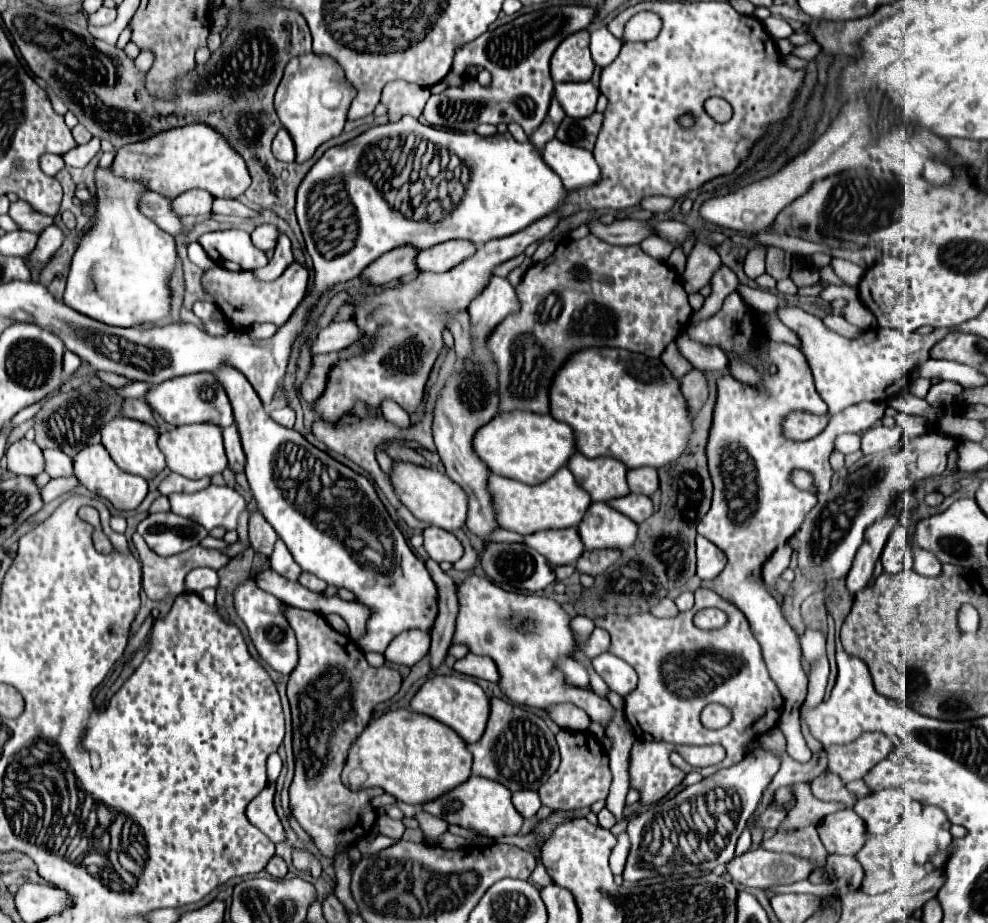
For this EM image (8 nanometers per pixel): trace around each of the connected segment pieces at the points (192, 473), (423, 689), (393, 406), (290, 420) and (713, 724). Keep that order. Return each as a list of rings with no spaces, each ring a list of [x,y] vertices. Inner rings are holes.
[[[216,424],[178,426],[170,432],[160,434],[158,448],[166,456],[168,468],[186,478],[196,480],[196,478],[204,478],[204,476],[214,476],[214,474],[224,472],[228,466],[226,456],[224,456],[224,446],[222,446],[222,428],[216,428]]]
[[[456,676],[428,678],[420,686],[420,690],[412,696],[410,708],[416,710],[418,714],[426,714],[426,716],[436,718],[438,722],[450,726],[456,734],[460,734],[464,738],[466,744],[480,740],[480,736],[484,734],[484,728],[486,728],[486,720],[488,720],[488,696],[484,694],[484,690],[476,682],[456,678]]]
[[[384,400],[384,404],[380,408],[382,408],[380,412],[384,414],[386,420],[390,420],[390,422],[402,426],[402,428],[406,428],[410,424],[410,416],[394,400]]]
[[[290,406],[272,410],[270,416],[272,416],[278,424],[282,424],[282,426],[286,426],[286,428],[292,428],[292,426],[294,426],[294,420],[296,420],[296,414],[294,414],[294,410],[292,410]]]
[[[708,704],[702,710],[700,720],[702,720],[702,724],[706,728],[722,728],[722,726],[726,726],[730,722],[730,710],[722,708],[720,704]]]

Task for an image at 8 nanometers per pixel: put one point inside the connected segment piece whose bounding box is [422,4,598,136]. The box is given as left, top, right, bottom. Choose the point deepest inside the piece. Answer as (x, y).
(518, 54)

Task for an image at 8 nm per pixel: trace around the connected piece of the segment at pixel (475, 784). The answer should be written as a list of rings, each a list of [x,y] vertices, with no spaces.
[[[472,774],[470,780],[466,780],[458,788],[448,790],[444,796],[440,796],[436,800],[424,802],[420,808],[432,816],[446,820],[448,824],[468,828],[486,838],[498,838],[498,836],[506,836],[506,834],[518,834],[522,820],[524,820],[512,806],[510,796],[512,796],[512,792],[508,788],[500,786],[500,782],[492,782],[488,778]]]

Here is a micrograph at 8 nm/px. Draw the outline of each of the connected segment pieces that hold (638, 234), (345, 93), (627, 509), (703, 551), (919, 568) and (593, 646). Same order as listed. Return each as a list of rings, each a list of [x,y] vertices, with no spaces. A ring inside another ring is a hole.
[[[592,220],[588,228],[594,236],[606,240],[608,244],[618,244],[618,246],[640,244],[644,238],[652,236],[652,232],[644,228],[642,220],[616,220],[610,226],[604,226],[598,220]]]
[[[314,52],[294,56],[286,70],[284,78],[276,90],[274,108],[288,130],[294,148],[296,148],[296,162],[306,162],[314,156],[316,148],[326,140],[340,136],[346,124],[346,114],[356,96],[352,84],[348,84],[340,64],[328,56],[316,56]]]
[[[628,494],[622,498],[614,498],[608,502],[614,510],[622,512],[624,516],[628,516],[630,520],[634,520],[636,524],[644,522],[646,518],[652,516],[652,502],[648,496],[640,496],[640,494]]]
[[[696,536],[696,556],[698,556],[698,576],[702,580],[714,580],[726,566],[726,554],[702,536]]]
[[[914,548],[914,570],[922,576],[938,576],[942,572],[942,564],[932,552]]]
[[[595,628],[584,646],[584,652],[588,654],[588,658],[596,658],[598,654],[606,652],[608,646],[610,646],[610,634],[605,629]]]

